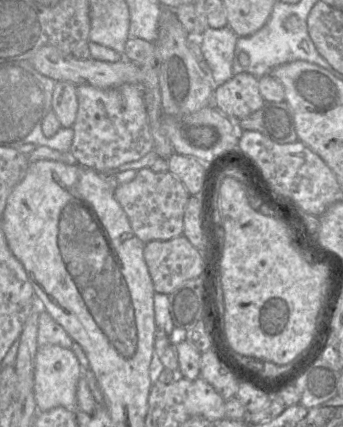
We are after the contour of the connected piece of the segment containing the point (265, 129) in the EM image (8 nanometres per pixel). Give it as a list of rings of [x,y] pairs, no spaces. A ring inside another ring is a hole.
[[[285,101],[265,102],[256,112],[239,120],[241,128],[256,131],[278,144],[289,144],[298,141],[294,116]]]

